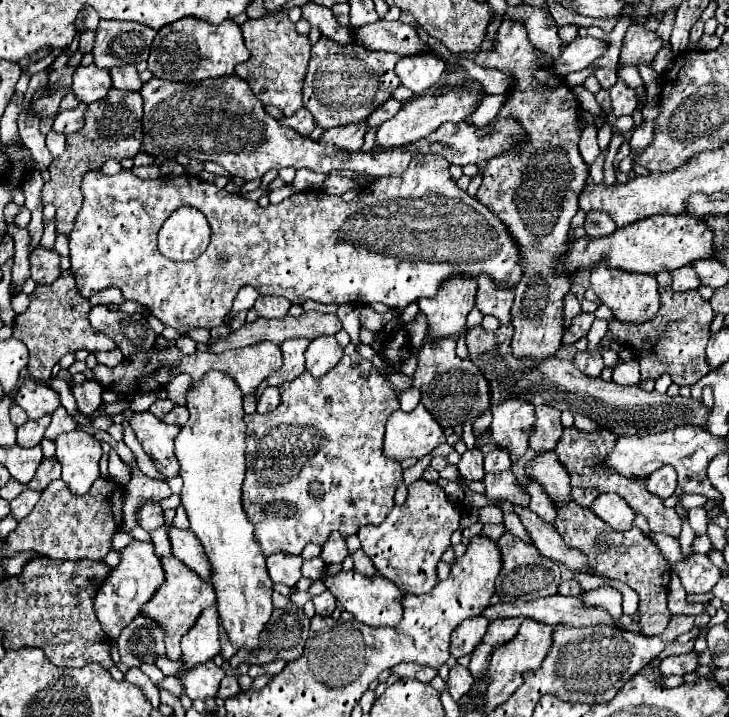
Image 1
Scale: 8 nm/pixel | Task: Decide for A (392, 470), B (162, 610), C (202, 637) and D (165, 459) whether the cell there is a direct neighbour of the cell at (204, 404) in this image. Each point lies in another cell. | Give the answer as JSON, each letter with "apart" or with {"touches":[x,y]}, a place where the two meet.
{"A":{"touches":[241,490]},"B":{"touches":[215,593]},"C":{"touches":[217,612]},"D":{"touches":[174,451]}}

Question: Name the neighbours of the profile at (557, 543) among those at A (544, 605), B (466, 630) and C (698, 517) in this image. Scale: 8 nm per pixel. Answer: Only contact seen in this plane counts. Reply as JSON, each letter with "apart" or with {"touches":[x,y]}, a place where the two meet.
{"A":"apart","B":"apart","C":"apart"}

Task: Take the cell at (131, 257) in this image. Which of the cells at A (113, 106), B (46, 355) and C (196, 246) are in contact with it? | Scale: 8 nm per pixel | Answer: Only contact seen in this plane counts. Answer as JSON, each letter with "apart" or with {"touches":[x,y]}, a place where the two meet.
{"A":{"touches":[82,198]},"B":{"touches":[76,285]},"C":{"touches":[166,219]}}

